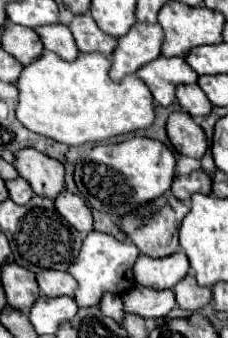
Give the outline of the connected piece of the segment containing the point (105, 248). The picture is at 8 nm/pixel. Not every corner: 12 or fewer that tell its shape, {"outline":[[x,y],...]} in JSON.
{"outline":[[89,232],[69,266],[77,306],[133,288],[139,250]]}

